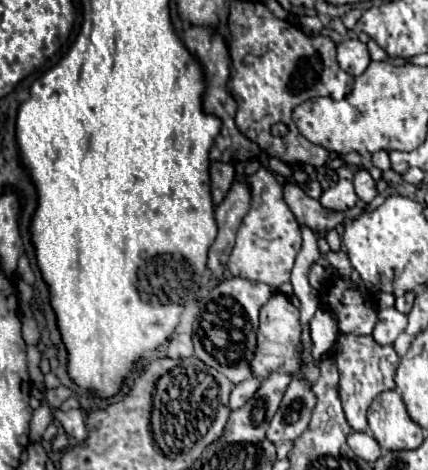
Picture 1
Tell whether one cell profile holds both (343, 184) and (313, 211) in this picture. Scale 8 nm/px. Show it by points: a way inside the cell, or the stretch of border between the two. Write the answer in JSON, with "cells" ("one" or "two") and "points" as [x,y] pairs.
{"cells":"two","points":[[319,199],[320,203],[324,207],[332,209],[332,211],[347,211],[348,209],[355,207],[360,201]]}

